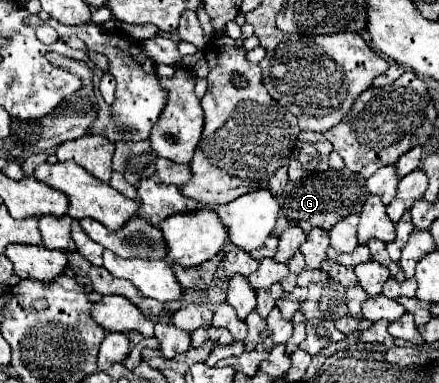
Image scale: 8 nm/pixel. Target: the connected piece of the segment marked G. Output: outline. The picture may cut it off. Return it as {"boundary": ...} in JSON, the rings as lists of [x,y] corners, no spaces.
{"boundary":[[[342,169],[342,171],[320,171],[316,175],[308,175],[300,179],[300,181],[288,181],[286,189],[278,195],[280,199],[280,207],[282,207],[282,215],[288,217],[294,225],[302,227],[304,233],[308,233],[312,227],[324,227],[330,229],[332,225],[336,225],[342,217],[350,215],[350,213],[360,213],[364,199],[370,195],[370,191],[366,189],[366,179],[360,175],[352,175],[352,171]]]}

